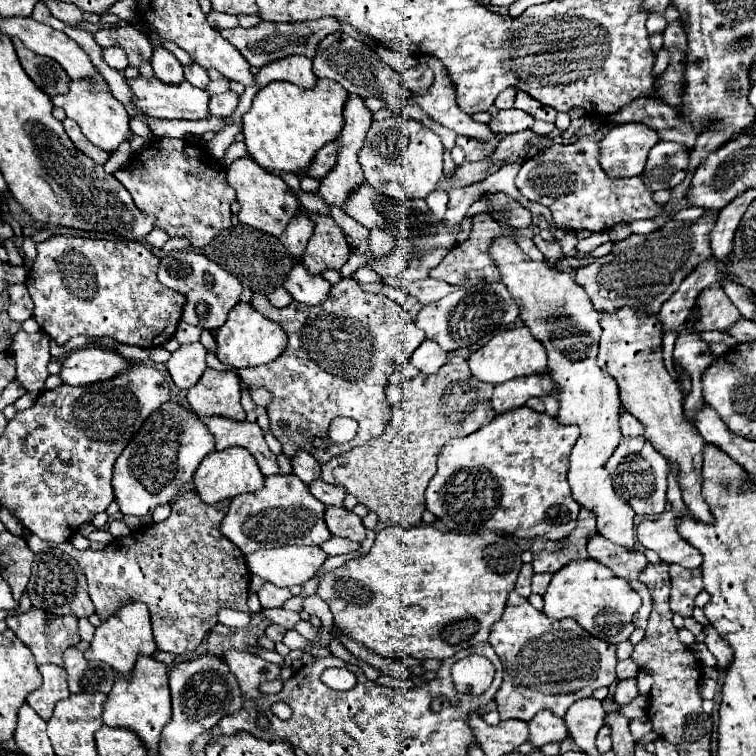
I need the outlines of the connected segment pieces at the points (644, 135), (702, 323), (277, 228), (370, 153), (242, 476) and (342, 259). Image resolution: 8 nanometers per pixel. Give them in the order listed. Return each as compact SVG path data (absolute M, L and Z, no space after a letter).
M639 122L619 124L599 142L599 164L609 178L639 176L645 168L647 152L657 142L657 132Z
M719 284L705 288L699 294L697 304L699 304L699 320L695 328L699 328L701 332L703 330L725 332L727 328L731 328L731 324L735 324L741 318L739 310L733 306L733 302L727 298L727 294Z
M249 156L235 160L227 168L227 182L237 190L237 202L241 204L241 210L237 214L239 222L263 230L271 236L279 236L299 208L299 200L291 192L291 188L279 176L273 176L259 164L255 164L255 160L251 160Z
M393 116L383 122L373 122L359 152L359 164L365 180L375 186L375 190L397 200L413 200L427 198L427 194L435 190L435 184L443 176L443 154L441 138L431 128L413 118Z
M227 448L227 450L213 450L211 454L205 456L205 460L199 464L195 476L195 490L199 492L199 496L203 498L203 502L207 504L215 504L223 498L233 498L245 492L257 492L263 488L265 484L265 476L261 474L257 460L245 450L245 448Z
M301 210L313 224L313 236L303 254L303 266L309 274L323 274L325 270L341 270L351 256L351 246L343 230L329 214Z

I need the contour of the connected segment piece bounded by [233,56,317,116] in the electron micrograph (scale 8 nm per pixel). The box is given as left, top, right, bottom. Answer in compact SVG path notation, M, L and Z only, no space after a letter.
M287 56L283 60L275 60L269 62L267 66L259 68L259 72L255 74L255 82L251 86L245 88L245 92L241 94L241 102L237 106L237 110L233 114L243 116L253 102L253 96L269 82L273 80L287 80L291 84L297 84L301 88L313 88L315 84L315 74L311 70L311 58L305 56Z

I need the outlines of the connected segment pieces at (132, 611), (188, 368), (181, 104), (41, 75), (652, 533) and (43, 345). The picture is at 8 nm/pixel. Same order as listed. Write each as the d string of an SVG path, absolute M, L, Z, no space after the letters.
M131 602L121 606L115 616L109 616L101 626L97 626L95 636L91 640L91 646L85 652L87 660L101 660L111 664L119 674L127 676L137 660L139 654L151 656L157 650L155 638L153 638L153 628L151 628L151 616L149 610L143 602Z
M193 342L193 344L181 344L173 356L165 362L173 382L177 384L177 388L181 390L189 390L191 386L197 384L197 380L201 378L201 374L207 368L205 362L207 350L203 348L201 342Z
M137 76L127 80L133 96L135 106L155 118L187 118L187 120L201 120L209 118L209 94L201 88L195 88L189 82L183 84L163 84L161 80L153 78L147 80Z
M13 40L17 56L21 66L25 68L27 76L49 96L55 98L59 94L69 92L69 84L71 78L67 76L67 72L59 66L59 62L47 58L47 56L39 56L27 48L23 48L23 44L19 44L19 40Z
M671 506L657 520L645 520L637 526L637 538L647 548L659 554L659 558L667 564L681 564L683 568L699 568L701 554L687 544L675 532L675 512L677 506Z
M17 332L13 340L11 354L17 362L17 378L19 386L25 388L25 392L33 394L35 398L45 392L45 380L49 376L47 362L49 362L49 336L43 332L27 334Z

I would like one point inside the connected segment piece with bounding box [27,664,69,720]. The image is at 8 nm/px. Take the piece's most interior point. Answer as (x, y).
(54, 688)

